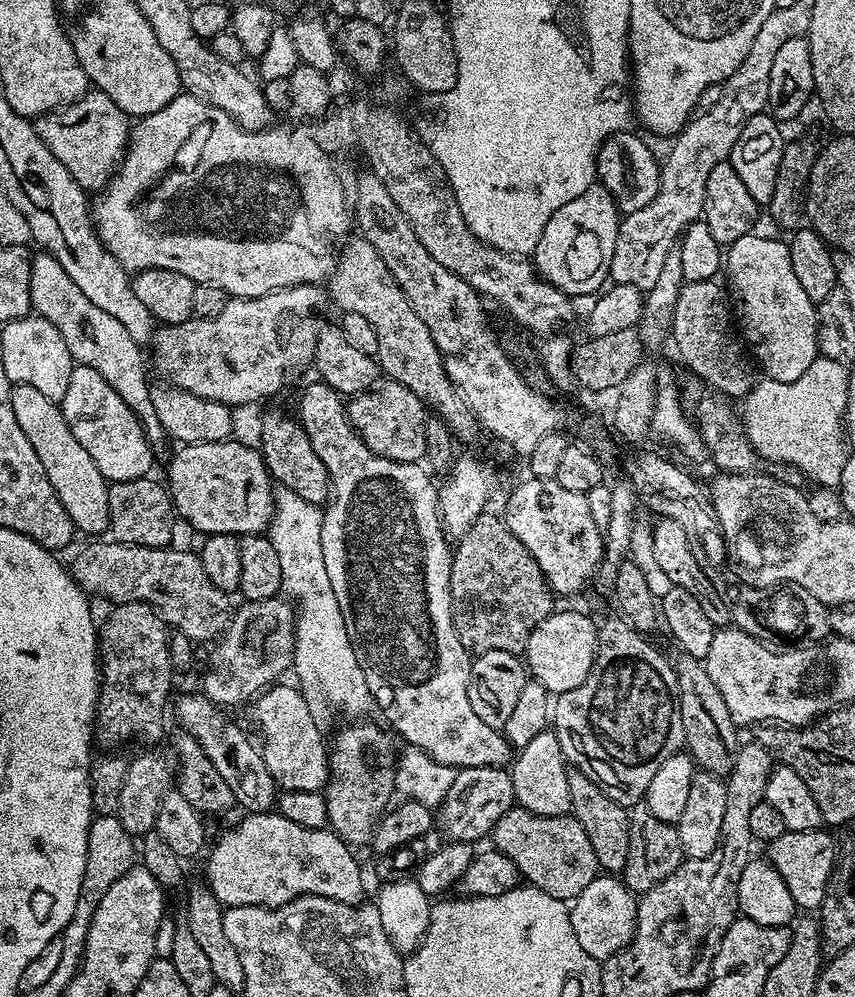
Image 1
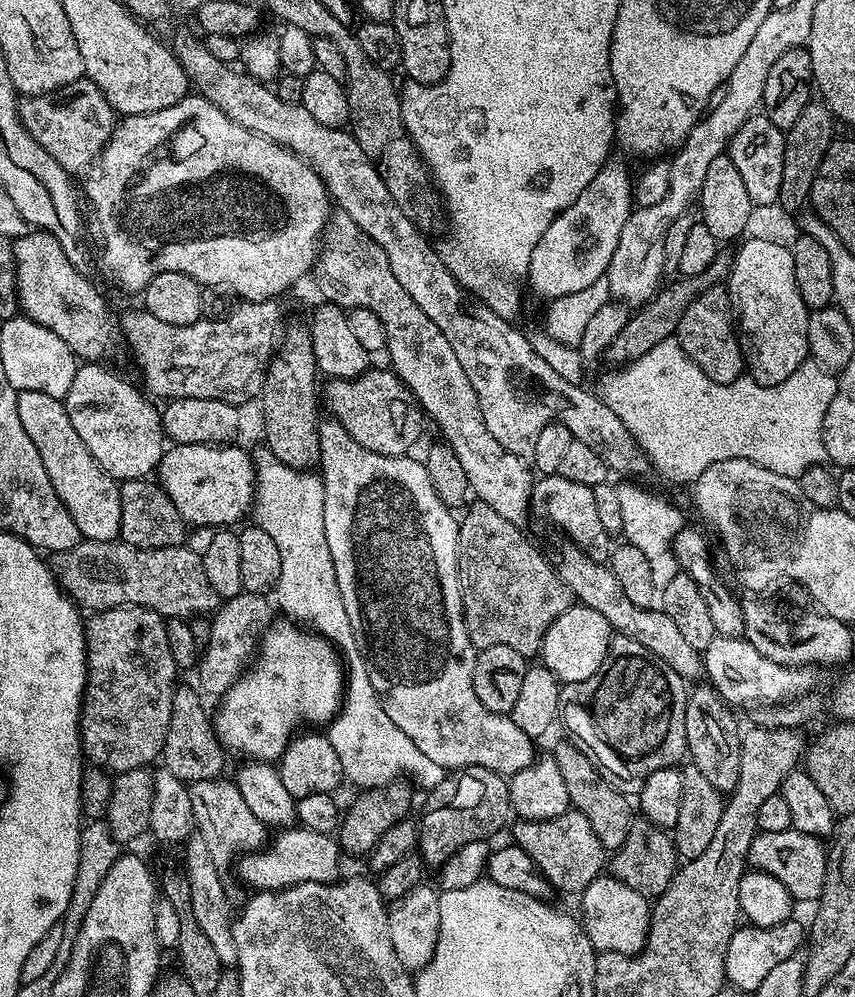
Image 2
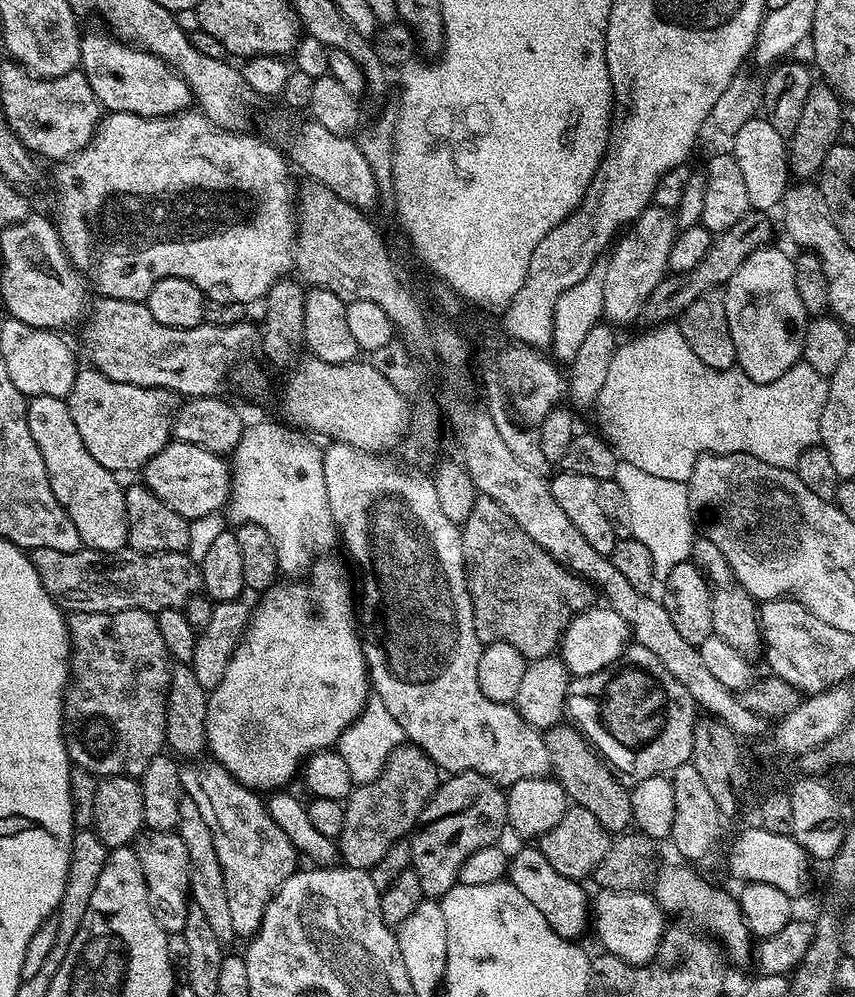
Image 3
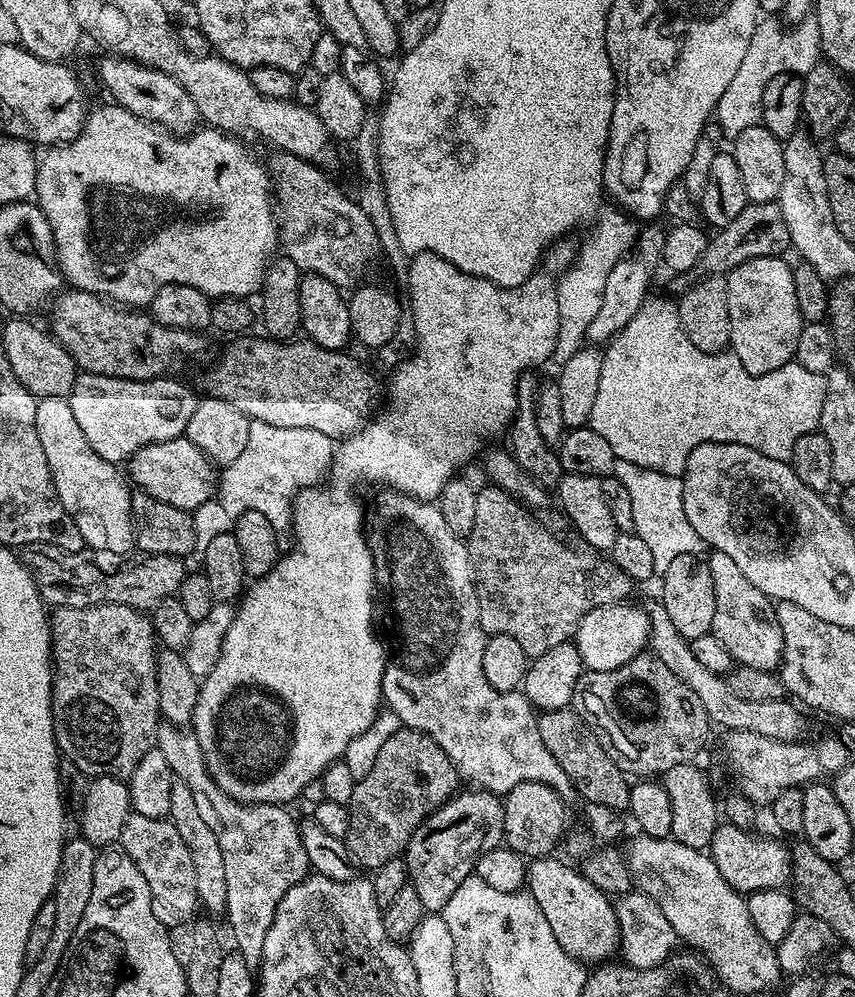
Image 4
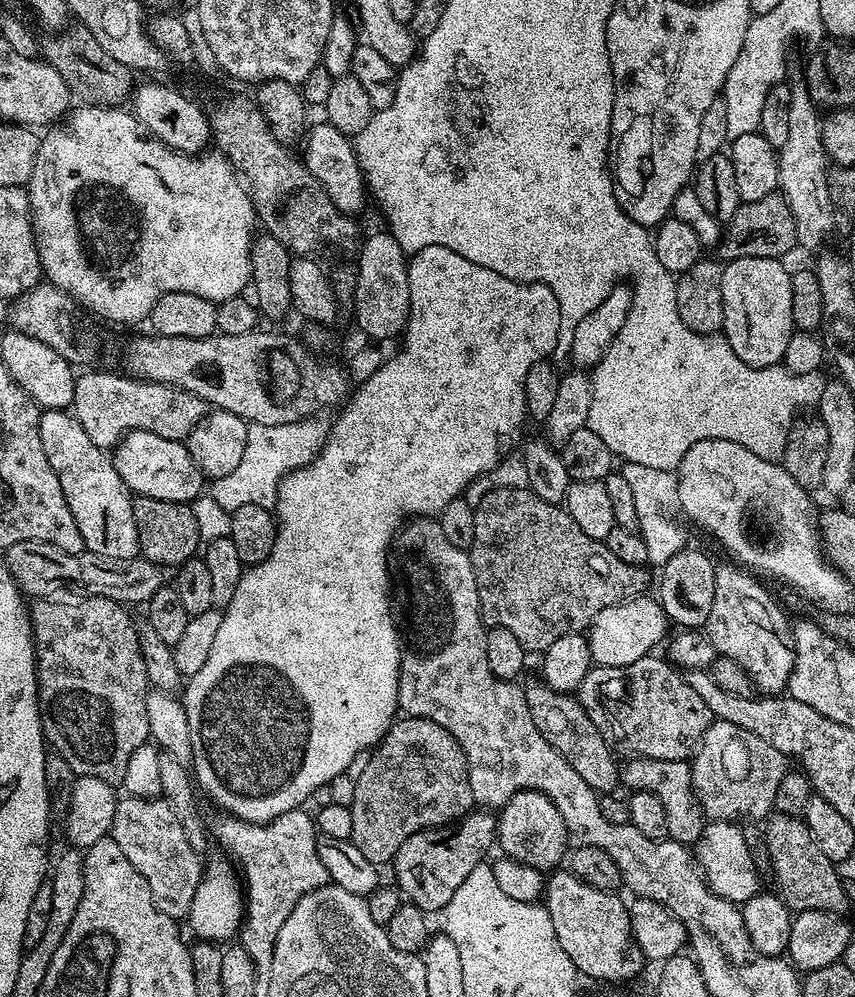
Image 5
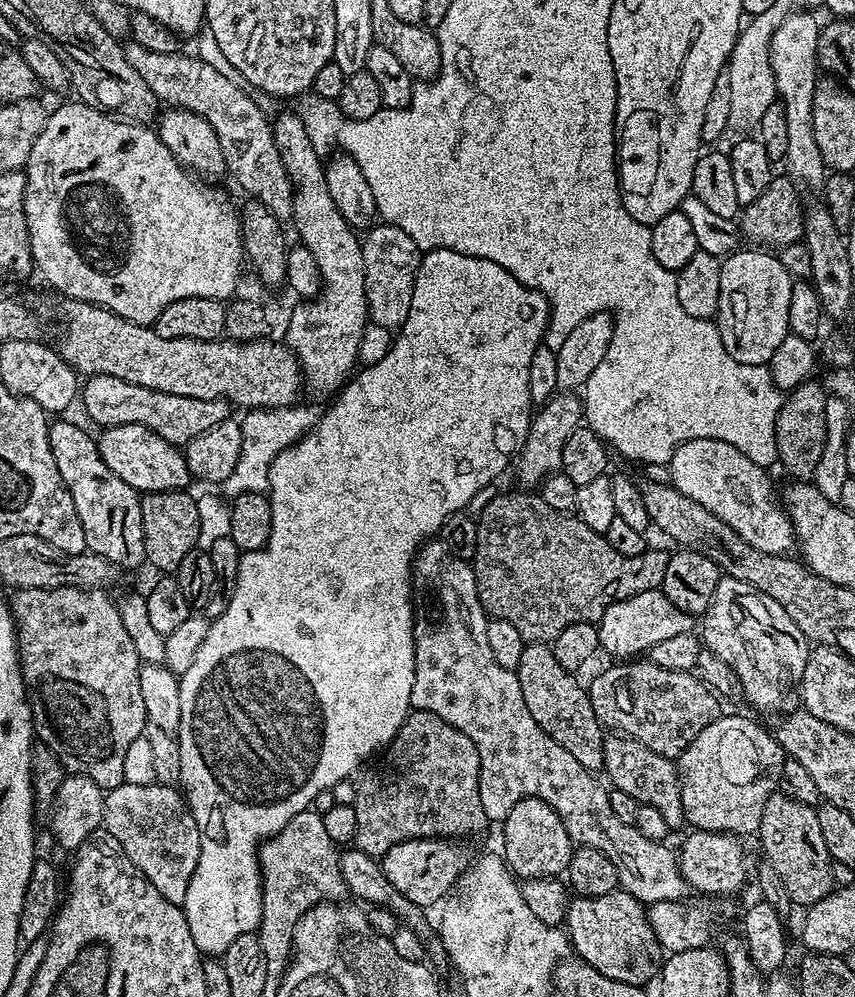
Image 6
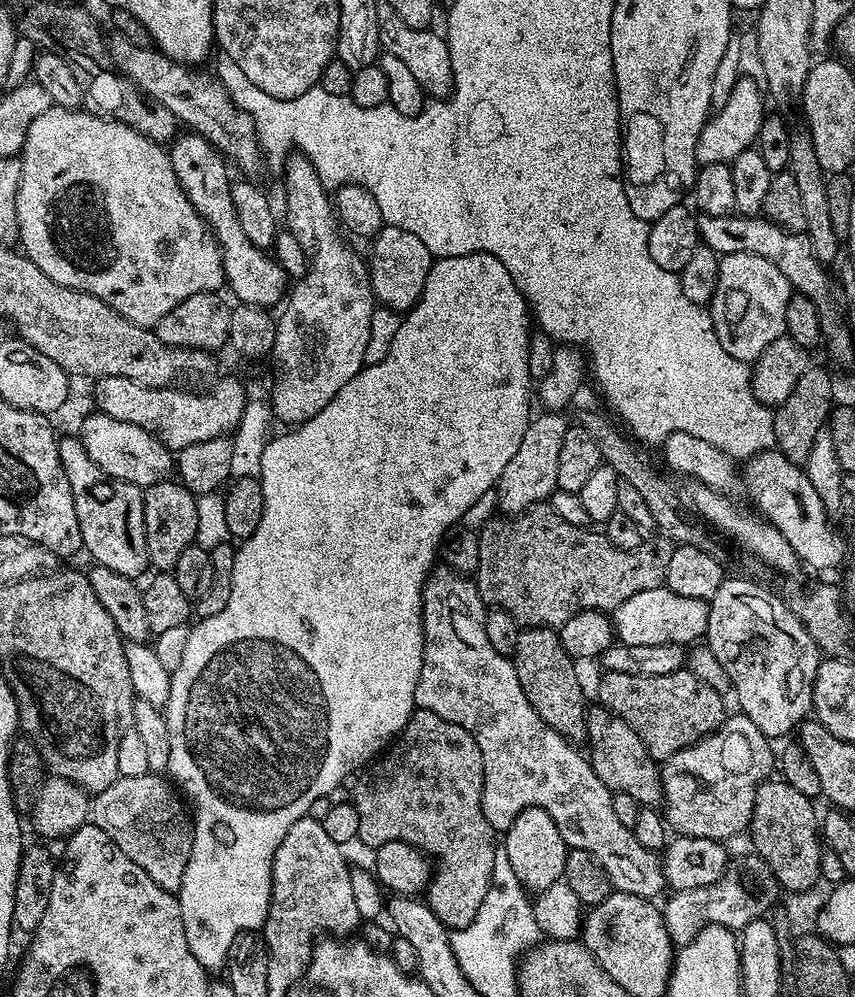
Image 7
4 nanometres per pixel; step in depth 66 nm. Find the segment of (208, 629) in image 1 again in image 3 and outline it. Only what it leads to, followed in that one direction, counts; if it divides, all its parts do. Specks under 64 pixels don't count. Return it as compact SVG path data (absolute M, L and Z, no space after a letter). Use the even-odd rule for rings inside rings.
M81 547L79 552L63 552L49 548L33 548L30 552L34 570L42 578L42 586L52 595L61 609L73 612L117 612L118 610L146 610L161 612L167 608L183 609L192 596L201 591L200 569L187 552L94 552Z

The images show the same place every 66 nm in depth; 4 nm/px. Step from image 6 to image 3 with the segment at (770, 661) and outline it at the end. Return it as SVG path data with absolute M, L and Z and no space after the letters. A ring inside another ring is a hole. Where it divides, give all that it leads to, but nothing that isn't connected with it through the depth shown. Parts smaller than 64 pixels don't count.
M696 538L692 546L692 556L695 563L700 565L704 577L708 579L708 587L712 589L713 633L721 636L726 642L730 642L730 646L734 646L734 650L745 654L759 653L762 648L762 637L758 623L757 601L738 583L722 550L718 550L718 546L714 546L714 542L710 542L707 538Z

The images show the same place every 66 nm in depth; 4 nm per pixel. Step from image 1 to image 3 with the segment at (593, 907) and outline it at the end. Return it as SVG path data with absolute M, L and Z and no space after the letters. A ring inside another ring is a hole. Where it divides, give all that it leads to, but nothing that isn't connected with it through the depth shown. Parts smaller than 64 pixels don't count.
M597 891L596 936L605 953L624 960L631 966L651 964L656 959L660 940L664 937L666 913L656 902L655 895L643 892Z

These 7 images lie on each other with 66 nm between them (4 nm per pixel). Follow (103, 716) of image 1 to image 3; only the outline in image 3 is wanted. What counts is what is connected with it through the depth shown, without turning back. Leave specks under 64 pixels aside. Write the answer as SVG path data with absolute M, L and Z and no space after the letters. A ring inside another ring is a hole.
M131 608L117 612L73 612L67 617L67 621L68 638L72 642L70 683L64 694L64 741L68 759L75 767L84 768L97 778L139 778L146 770L146 766L150 766L153 758L161 755L166 748L166 702L172 673L166 642L162 642L162 633L158 631L156 617L146 610Z

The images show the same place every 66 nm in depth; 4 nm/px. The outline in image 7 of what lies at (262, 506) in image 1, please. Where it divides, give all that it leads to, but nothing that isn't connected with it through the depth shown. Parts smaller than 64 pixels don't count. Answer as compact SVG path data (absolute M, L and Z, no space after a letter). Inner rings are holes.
M99 410L93 412L93 416L85 418L84 425L78 429L78 435L86 446L86 454L90 454L90 458L94 458L94 462L98 462L98 466L102 466L106 474L127 484L137 484L142 490L173 475L173 453L161 440L142 430L142 426L110 418Z

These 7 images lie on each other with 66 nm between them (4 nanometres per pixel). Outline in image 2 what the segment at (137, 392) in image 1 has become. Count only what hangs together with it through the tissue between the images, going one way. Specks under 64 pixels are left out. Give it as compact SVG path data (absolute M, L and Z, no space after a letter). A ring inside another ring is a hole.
M30 230L25 236L17 236L12 240L14 262L16 263L16 298L18 308L23 315L29 316L34 322L46 326L46 330L54 330L66 346L84 362L104 362L107 356L116 352L116 347L121 347L122 333L119 323L108 313L108 304L104 296L87 280L81 269L66 258L62 246L49 232Z

